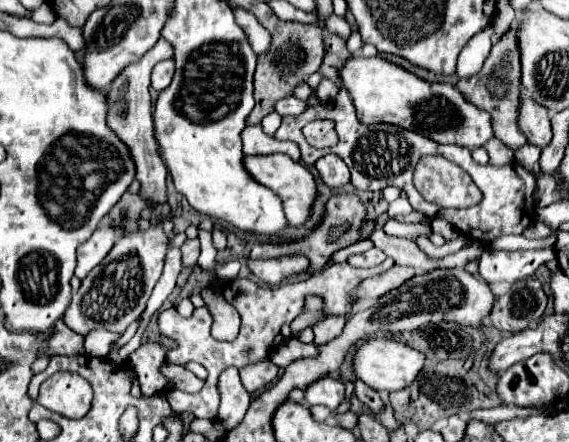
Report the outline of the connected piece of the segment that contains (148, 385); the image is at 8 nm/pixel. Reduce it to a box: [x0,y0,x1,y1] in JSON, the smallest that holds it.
[128,343,170,397]

